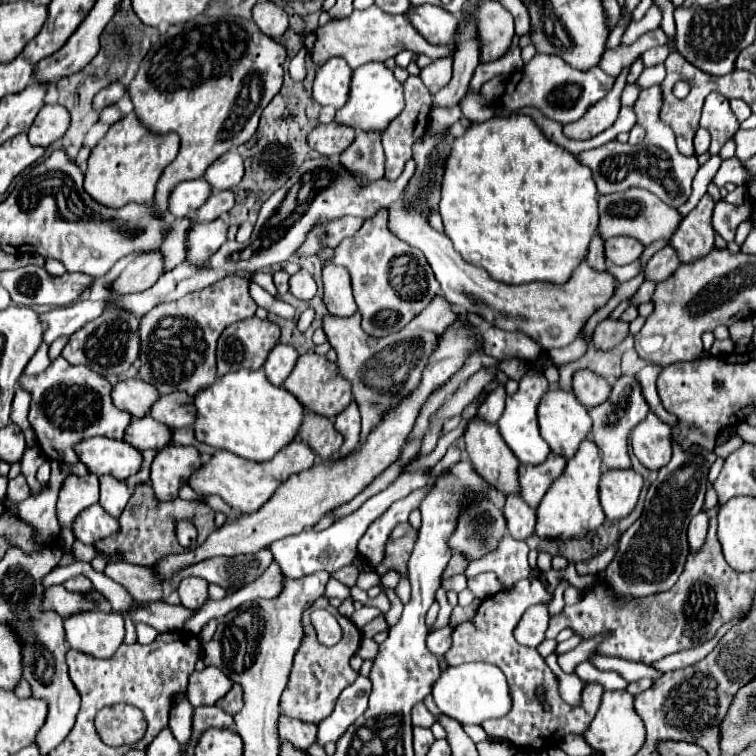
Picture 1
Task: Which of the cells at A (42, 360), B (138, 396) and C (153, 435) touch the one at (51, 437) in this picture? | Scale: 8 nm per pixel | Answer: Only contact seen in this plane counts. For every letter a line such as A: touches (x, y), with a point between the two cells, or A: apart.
A: touches (37, 373)
B: touches (115, 405)
C: touches (125, 428)

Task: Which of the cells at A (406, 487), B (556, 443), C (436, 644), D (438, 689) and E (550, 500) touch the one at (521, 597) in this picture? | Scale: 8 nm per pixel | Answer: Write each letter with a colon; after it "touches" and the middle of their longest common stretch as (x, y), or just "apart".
A: apart
B: apart
C: touches (450, 643)
D: touches (506, 682)
E: apart

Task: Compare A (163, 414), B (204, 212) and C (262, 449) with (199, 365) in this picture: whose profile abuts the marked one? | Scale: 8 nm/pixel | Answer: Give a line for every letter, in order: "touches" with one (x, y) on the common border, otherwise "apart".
A: touches (176, 391)
B: apart
C: touches (205, 386)

